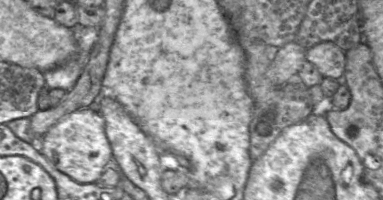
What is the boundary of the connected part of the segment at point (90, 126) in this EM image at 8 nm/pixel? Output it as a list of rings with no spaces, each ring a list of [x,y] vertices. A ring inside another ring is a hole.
[[[92,108],[77,110],[51,127],[39,141],[38,150],[54,167],[81,184],[96,183],[113,163],[113,151],[105,133],[103,116]]]

